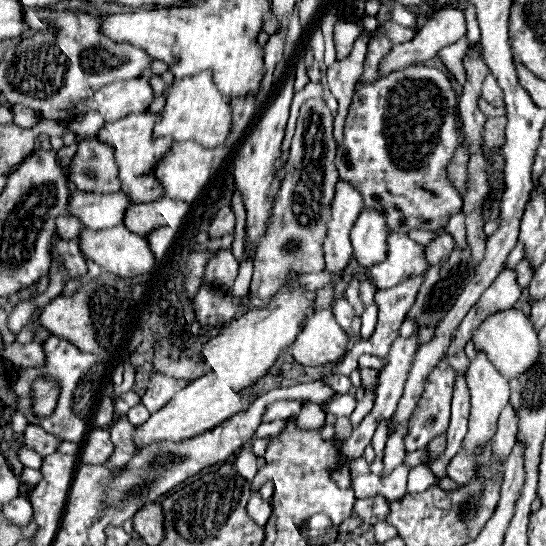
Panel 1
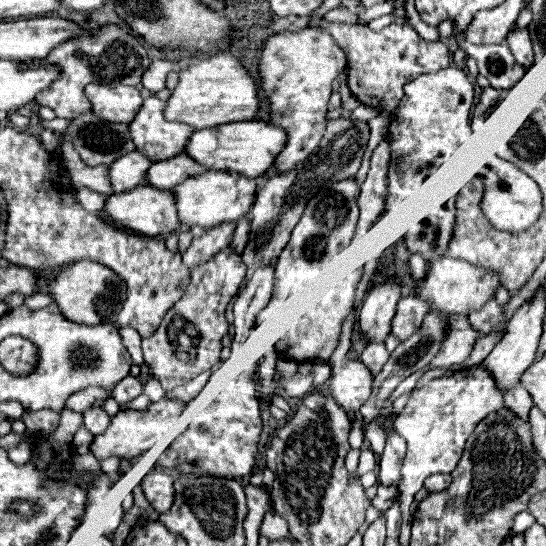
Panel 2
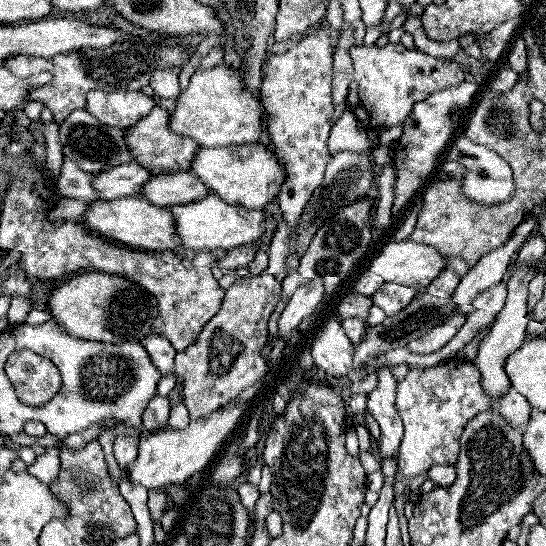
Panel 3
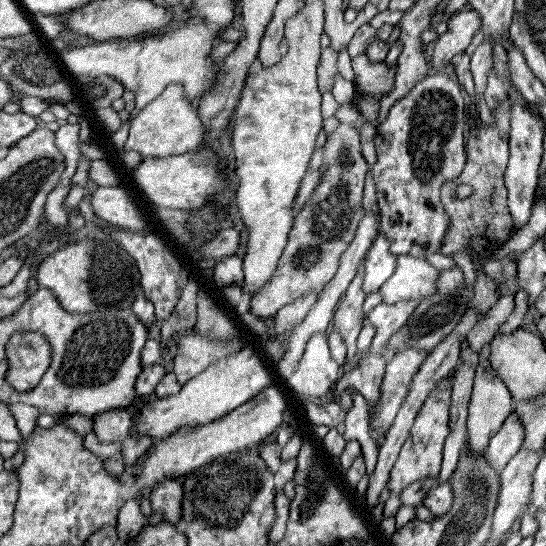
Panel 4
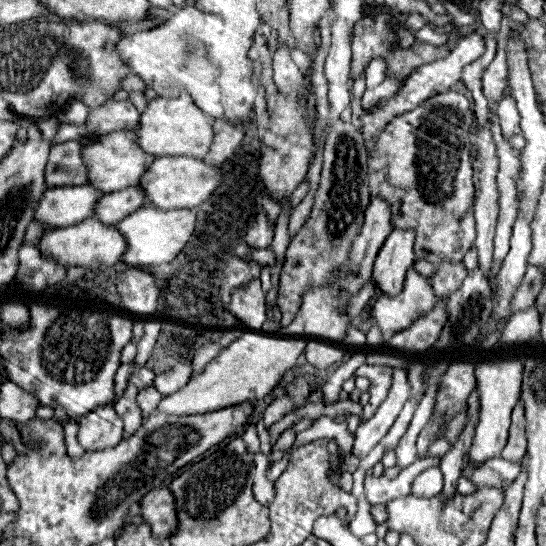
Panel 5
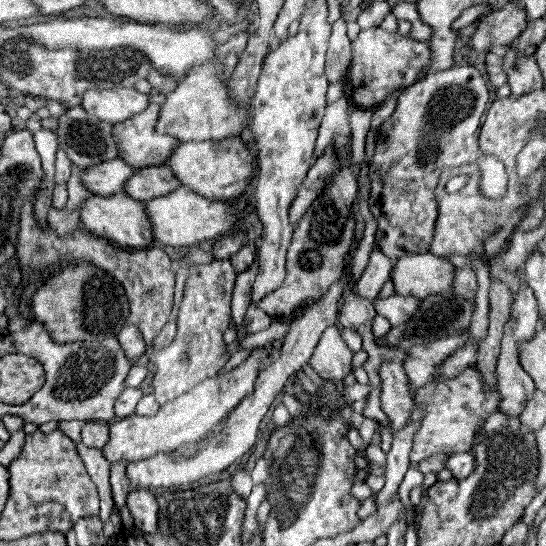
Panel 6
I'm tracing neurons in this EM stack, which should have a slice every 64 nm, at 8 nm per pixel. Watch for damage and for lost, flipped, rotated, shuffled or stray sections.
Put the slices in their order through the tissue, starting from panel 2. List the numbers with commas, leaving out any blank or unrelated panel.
2, 3, 6, 4, 1, 5

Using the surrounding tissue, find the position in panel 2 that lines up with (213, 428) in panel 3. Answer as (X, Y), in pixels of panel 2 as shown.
(183, 403)

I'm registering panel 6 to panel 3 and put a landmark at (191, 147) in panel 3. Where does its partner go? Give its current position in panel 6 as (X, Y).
(181, 142)

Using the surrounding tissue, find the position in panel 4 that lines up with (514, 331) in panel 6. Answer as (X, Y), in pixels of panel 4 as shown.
(495, 334)

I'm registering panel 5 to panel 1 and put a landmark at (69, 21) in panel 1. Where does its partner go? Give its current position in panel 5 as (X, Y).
(63, 37)

